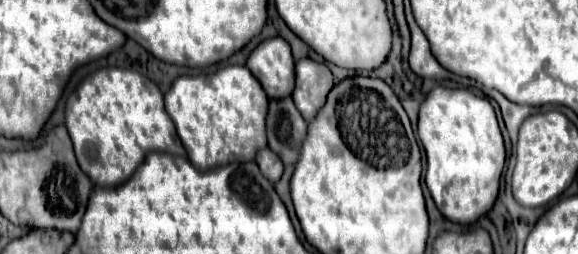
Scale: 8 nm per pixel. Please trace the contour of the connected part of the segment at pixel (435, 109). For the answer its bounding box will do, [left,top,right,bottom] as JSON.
[418,85,506,223]

